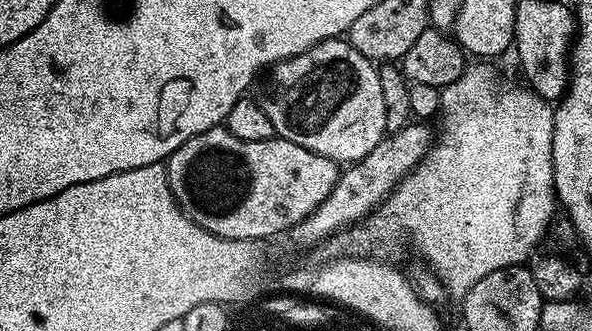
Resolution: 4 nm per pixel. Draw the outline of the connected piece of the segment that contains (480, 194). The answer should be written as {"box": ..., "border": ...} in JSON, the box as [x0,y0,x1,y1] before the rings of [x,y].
{"box":[333,64,557,299],"border":[[[471,64],[438,94],[443,104],[443,118],[439,121],[439,129],[437,125],[437,136],[431,148],[419,164],[409,170],[392,193],[387,194],[379,208],[358,225],[336,233],[333,238],[340,254],[376,259],[391,259],[408,241],[423,256],[422,264],[455,299],[463,298],[479,280],[485,279],[485,275],[524,264],[540,248],[557,217],[552,102],[522,84],[502,85],[491,66],[494,64]]]}

